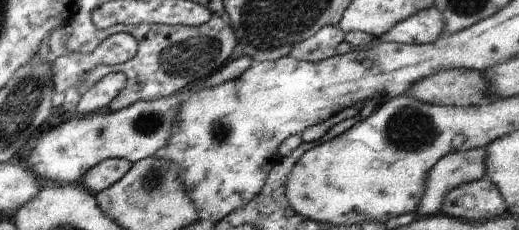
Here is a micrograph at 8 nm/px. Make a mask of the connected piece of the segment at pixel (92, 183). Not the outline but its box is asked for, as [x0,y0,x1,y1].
[80,158,132,194]

